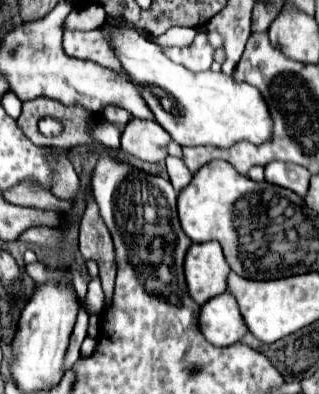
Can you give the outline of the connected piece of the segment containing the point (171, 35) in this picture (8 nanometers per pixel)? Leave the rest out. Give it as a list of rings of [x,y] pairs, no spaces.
[[[172,27],[159,37],[148,37],[148,40],[162,47],[176,46],[185,47],[193,42],[197,30],[195,28]]]

